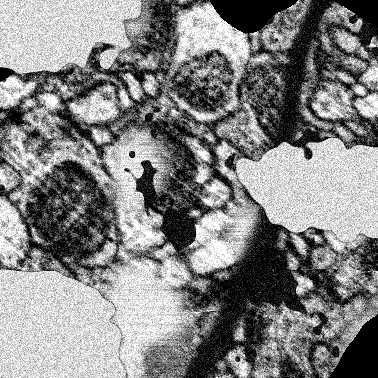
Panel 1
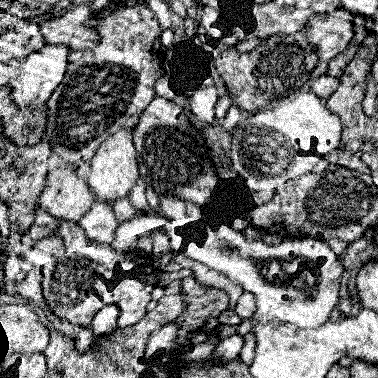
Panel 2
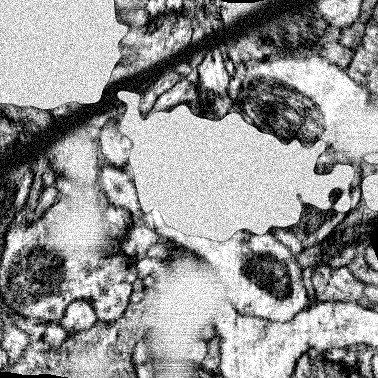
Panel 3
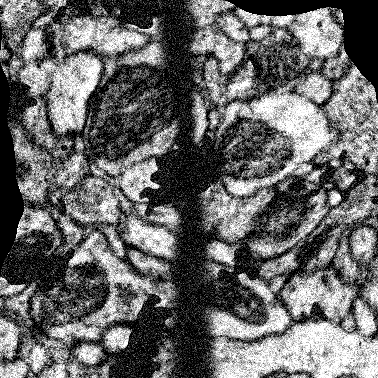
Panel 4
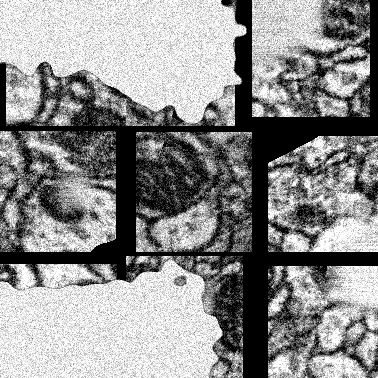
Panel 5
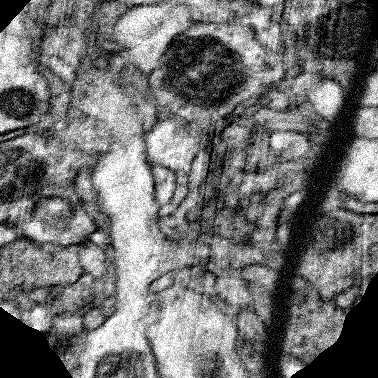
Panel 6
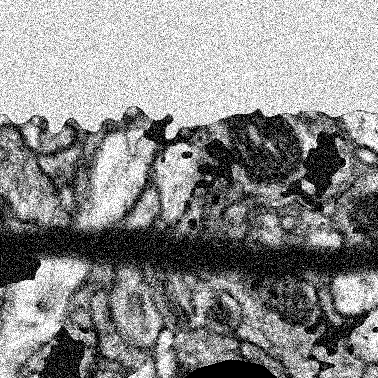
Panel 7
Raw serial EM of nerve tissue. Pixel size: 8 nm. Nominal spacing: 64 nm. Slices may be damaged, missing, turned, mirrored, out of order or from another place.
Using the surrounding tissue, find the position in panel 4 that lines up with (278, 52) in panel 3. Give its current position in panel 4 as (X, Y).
(269, 91)

